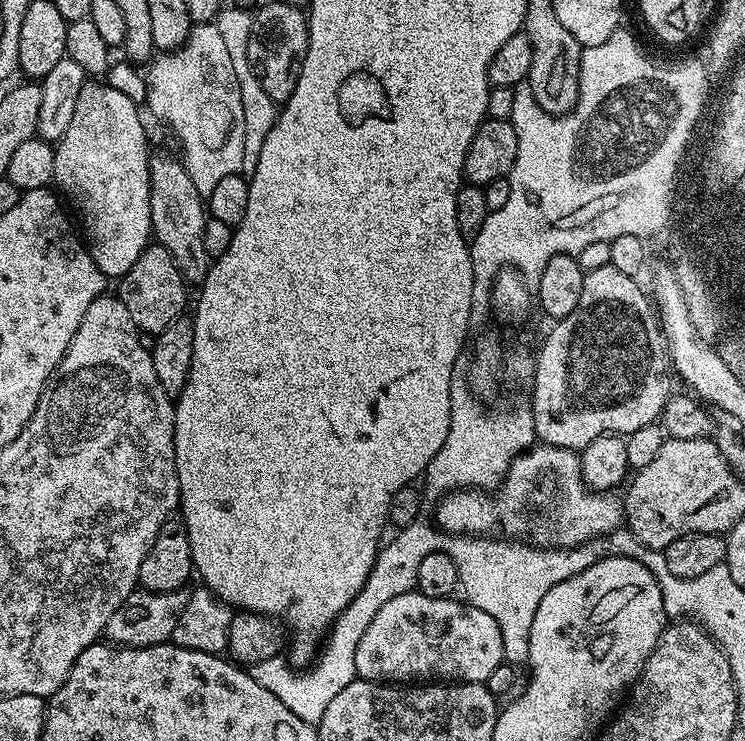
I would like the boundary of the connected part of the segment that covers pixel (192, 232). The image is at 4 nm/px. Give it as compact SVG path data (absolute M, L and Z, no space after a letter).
M160 152L151 157L148 161L148 168L152 173L150 174L150 182L152 183L152 193L150 194L150 198L148 201L150 202L150 214L152 215L152 231L151 235L154 237L155 243L161 244L163 248L166 250L170 250L170 258L174 258L174 262L178 266L178 270L184 276L184 283L189 286L200 286L203 285L204 280L208 276L208 272L212 268L213 257L210 257L206 254L206 242L202 242L202 236L204 234L204 227L206 226L206 222L209 217L206 215L206 200L205 197L202 197L198 194L198 189L194 187L194 181L190 179L190 174L186 170L186 166L184 165L183 159L177 158L176 160L172 156L167 156L166 153Z

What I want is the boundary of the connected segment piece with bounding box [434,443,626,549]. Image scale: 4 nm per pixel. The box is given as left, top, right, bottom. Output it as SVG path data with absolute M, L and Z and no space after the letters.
M537 443L514 458L503 480L489 495L478 488L466 488L449 492L436 508L435 523L443 531L467 534L481 538L515 538L520 542L542 548L578 548L581 544L607 538L625 523L625 501L615 491L593 492L582 478L580 458L568 448Z

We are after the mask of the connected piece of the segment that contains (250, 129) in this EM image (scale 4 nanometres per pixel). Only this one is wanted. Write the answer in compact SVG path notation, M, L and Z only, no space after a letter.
M221 7L220 13L216 15L215 24L226 45L226 51L234 62L234 74L238 74L238 90L242 90L242 118L246 122L246 146L244 147L244 172L252 173L256 169L258 154L262 154L262 146L266 143L266 138L270 135L270 130L274 130L278 115L278 106L262 90L262 82L252 69L252 63L248 57L248 43L250 42L250 30L252 29L253 13L247 12L244 8Z

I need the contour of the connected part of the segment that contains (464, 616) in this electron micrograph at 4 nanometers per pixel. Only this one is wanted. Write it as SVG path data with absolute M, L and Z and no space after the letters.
M418 590L398 594L398 598L390 598L390 602L386 602L386 606L382 606L378 610L378 614L374 614L374 622L370 622L370 626L366 626L366 634L362 634L362 642L358 642L358 654L354 654L357 677L361 680L377 682L432 682L437 680L461 684L485 683L490 678L490 674L494 674L494 670L498 670L498 666L505 663L502 650L502 630L498 630L498 622L494 622L494 618L490 618L490 614L486 614L486 610L475 608L473 604L469 604L463 599L460 599L461 601L456 599L426 598Z

